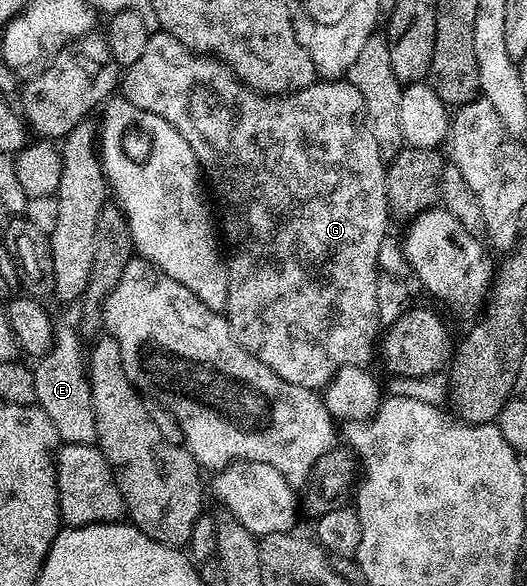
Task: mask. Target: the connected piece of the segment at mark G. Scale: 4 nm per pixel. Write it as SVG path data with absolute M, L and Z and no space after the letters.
M157 30L149 33L147 42L144 43L142 52L136 55L134 64L130 64L122 74L122 96L130 104L134 104L134 108L142 108L146 112L154 112L158 116L162 116L162 120L166 120L166 124L170 124L178 132L178 136L182 136L182 140L186 140L186 144L190 144L190 148L194 148L194 156L198 160L203 177L206 179L207 185L210 187L211 197L214 199L215 205L218 207L218 226L222 231L223 241L226 243L226 261L228 264L228 308L226 317L230 328L232 329L232 337L246 352L250 352L250 356L254 356L258 360L262 360L262 364L266 364L266 368L270 368L278 376L282 376L282 380L286 380L290 384L298 384L298 388L306 388L307 390L323 391L334 375L342 368L347 366L363 366L369 365L368 361L374 358L374 347L378 342L378 335L381 333L382 327L379 322L378 310L378 273L376 269L380 266L380 249L384 246L384 237L388 234L388 218L390 219L390 211L388 209L388 197L386 196L386 159L381 156L378 148L378 140L374 140L374 132L368 127L368 117L366 116L366 108L362 96L358 92L358 88L354 88L346 80L317 80L311 86L295 90L292 94L281 94L273 96L270 94L257 94L254 90L249 90L243 82L236 79L235 74L216 58L209 58L202 54L194 54L186 49L181 42L174 40L174 36L170 36L164 30Z

